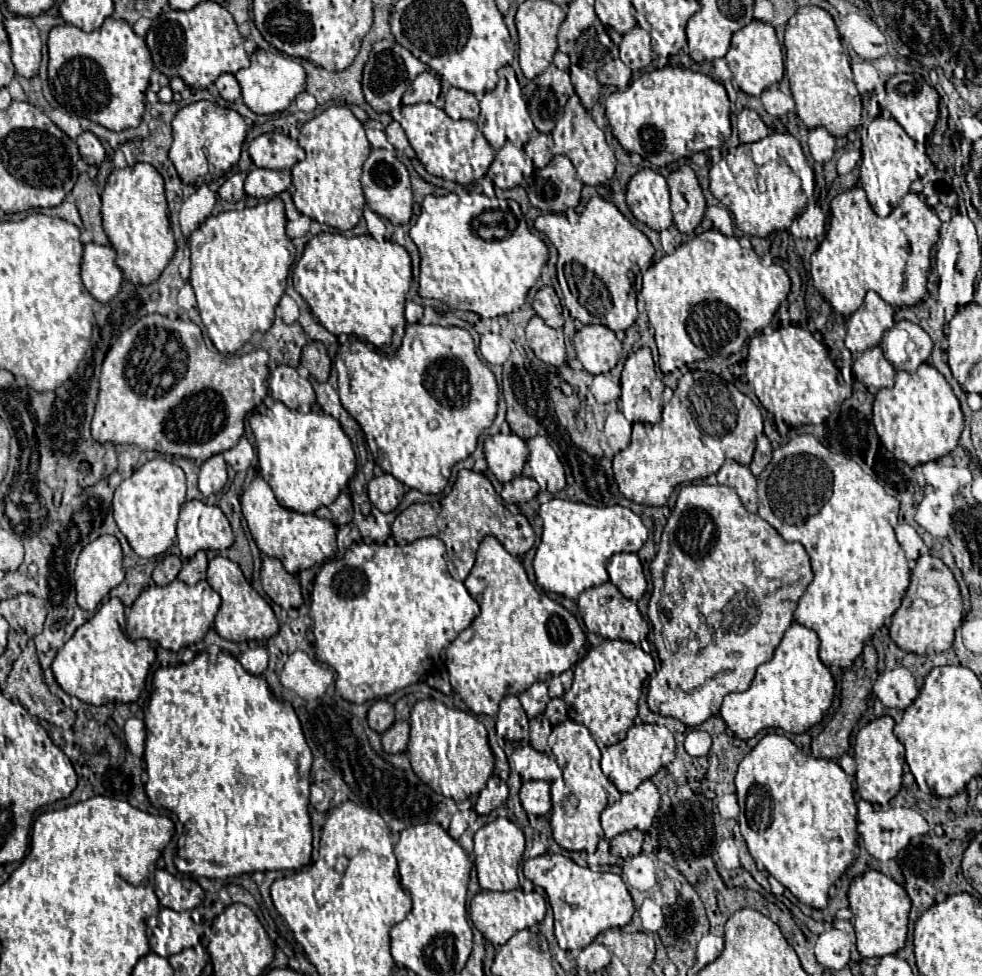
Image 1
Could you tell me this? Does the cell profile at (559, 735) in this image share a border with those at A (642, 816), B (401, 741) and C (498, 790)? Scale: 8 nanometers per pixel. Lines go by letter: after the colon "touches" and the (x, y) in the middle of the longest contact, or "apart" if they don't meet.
A: touches (602, 812)
B: apart
C: apart

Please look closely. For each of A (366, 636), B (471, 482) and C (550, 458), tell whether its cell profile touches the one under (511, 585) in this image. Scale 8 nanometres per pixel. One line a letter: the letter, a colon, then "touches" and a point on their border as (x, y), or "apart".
A: touches (469, 625)
B: touches (478, 548)
C: apart

